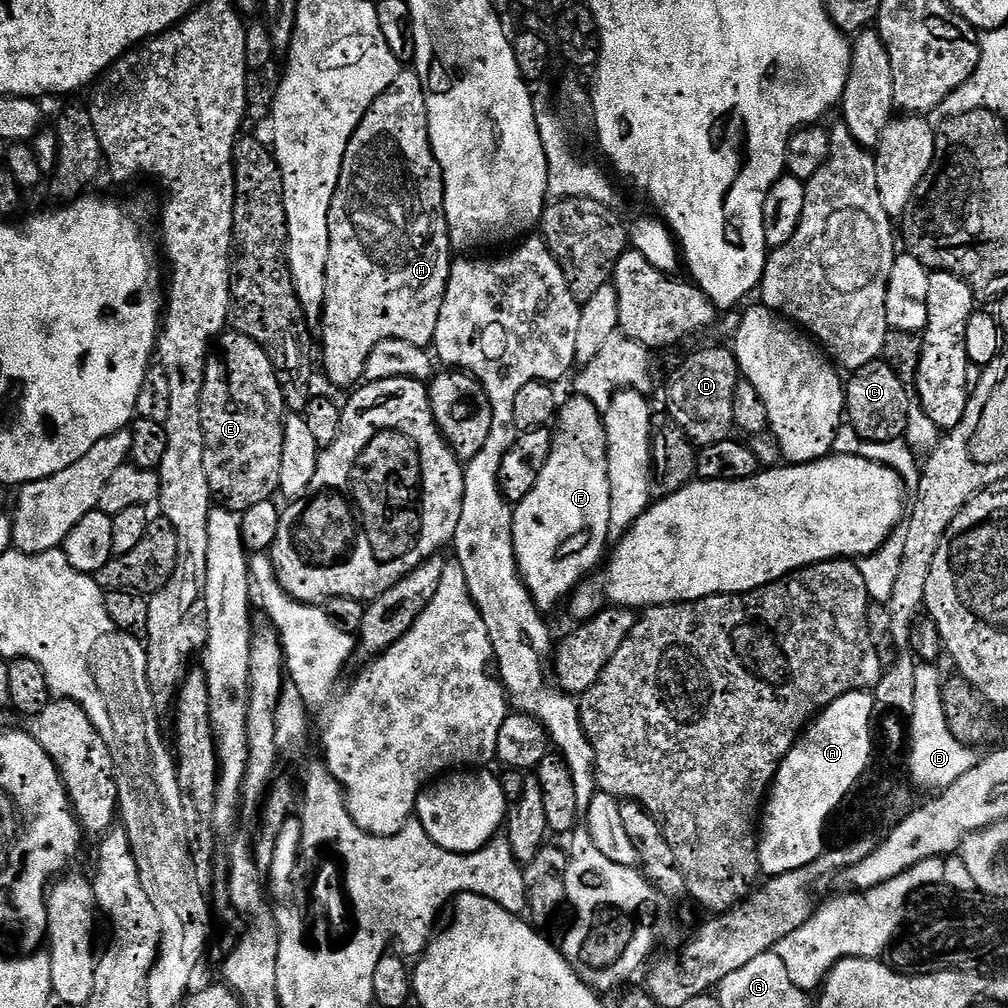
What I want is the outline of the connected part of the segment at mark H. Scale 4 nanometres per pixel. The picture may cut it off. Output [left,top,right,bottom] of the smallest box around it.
[322,70,454,390]

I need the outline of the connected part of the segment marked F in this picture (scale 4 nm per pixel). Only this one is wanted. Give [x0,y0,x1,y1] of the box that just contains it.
[512,395,610,614]

